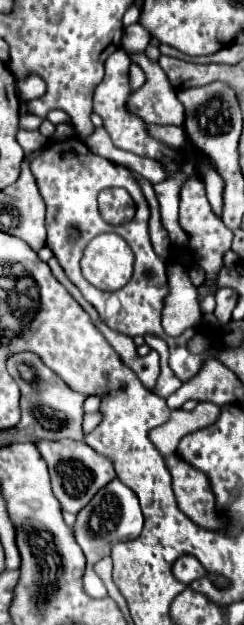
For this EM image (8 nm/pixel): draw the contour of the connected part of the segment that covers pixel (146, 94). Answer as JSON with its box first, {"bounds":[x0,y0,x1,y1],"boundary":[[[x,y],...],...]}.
{"bounds":[130,52,184,128],"boundary":[[[144,52],[130,56],[134,64],[144,68],[148,82],[136,90],[130,98],[130,110],[138,114],[146,124],[178,124],[184,128],[184,106],[176,98],[176,90],[170,86],[164,70],[158,62],[150,60]]]}

